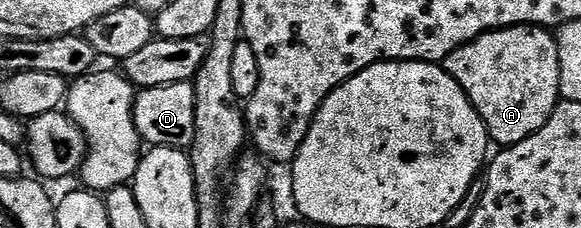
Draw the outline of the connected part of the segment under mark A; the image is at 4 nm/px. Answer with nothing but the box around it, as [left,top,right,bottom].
[443,25,561,147]

